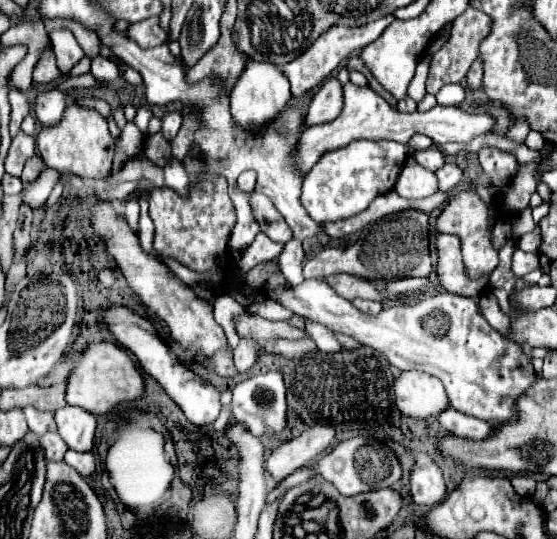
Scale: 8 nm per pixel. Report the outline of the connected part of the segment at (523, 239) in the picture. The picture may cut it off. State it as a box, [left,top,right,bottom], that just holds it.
[516,226,540,252]

